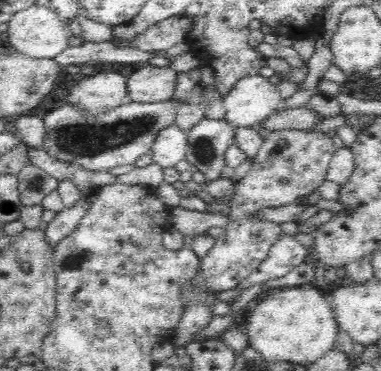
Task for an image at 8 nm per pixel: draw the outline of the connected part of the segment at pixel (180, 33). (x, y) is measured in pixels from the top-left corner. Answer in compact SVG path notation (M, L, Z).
M171 16L165 18L133 39L116 39L116 47L136 47L144 52L160 52L185 42L192 28L192 19L186 16Z

